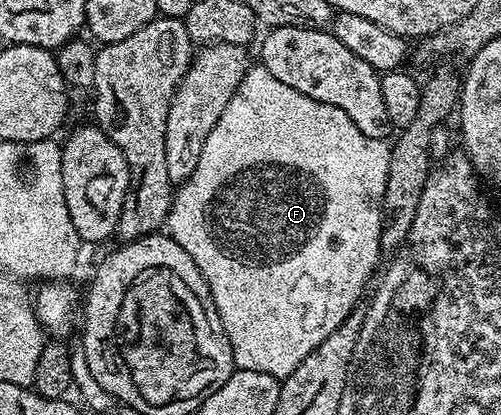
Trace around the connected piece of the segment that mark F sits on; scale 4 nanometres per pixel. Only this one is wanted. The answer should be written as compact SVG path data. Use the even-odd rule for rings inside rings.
M261 63L247 70L230 102L224 107L219 121L208 135L195 171L187 181L177 186L165 224L170 238L180 243L180 247L184 247L188 255L192 255L196 267L200 267L218 308L220 323L228 335L230 346L234 348L234 363L237 368L260 371L279 379L287 377L326 336L344 323L345 317L363 300L362 292L380 261L382 200L385 181L388 179L390 150L391 146L386 141L367 139L360 127L356 127L356 123L352 123L352 119L348 119L348 115L340 111L340 107L332 107L328 103L308 99L308 95L300 95L300 91L292 91L288 83L280 83L280 79L276 79L276 75L269 73Z

